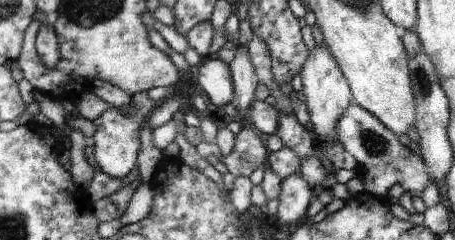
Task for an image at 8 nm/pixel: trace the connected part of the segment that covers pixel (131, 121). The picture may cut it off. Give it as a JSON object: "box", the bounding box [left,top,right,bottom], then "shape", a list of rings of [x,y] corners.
{"box":[90,92,159,178],"shape":[[[141,92],[132,96],[128,104],[133,108],[131,114],[125,114],[121,112],[121,109],[110,105],[99,118],[93,120],[97,129],[90,143],[95,150],[97,167],[112,178],[123,178],[135,168],[135,158],[137,158],[137,152],[139,152],[141,122],[145,122],[145,118],[151,118],[151,114],[155,112],[155,104],[159,104],[159,102],[153,102],[149,98],[149,92]]]}

